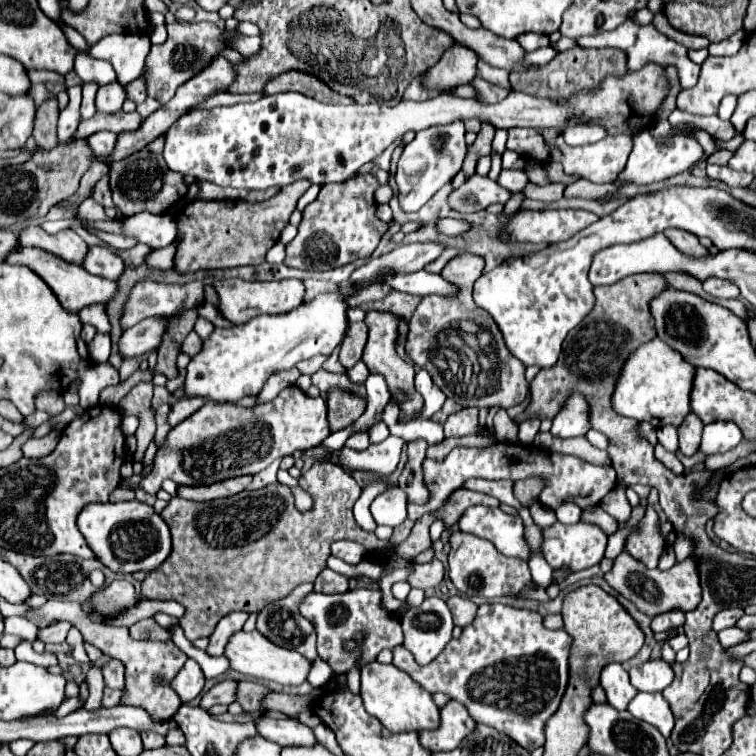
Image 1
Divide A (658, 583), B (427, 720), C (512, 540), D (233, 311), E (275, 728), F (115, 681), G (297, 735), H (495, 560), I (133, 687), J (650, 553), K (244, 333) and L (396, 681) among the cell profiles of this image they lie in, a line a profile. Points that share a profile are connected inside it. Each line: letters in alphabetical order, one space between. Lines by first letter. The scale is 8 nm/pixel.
A
B L
C
D
E G
F
H
I
J
K

